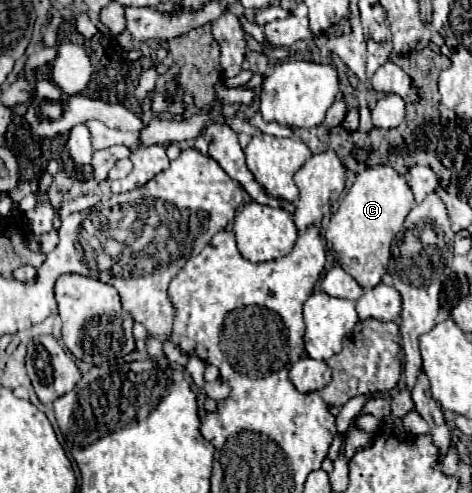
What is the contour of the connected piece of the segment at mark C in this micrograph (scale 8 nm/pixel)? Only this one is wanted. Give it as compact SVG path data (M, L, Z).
M378 166L366 168L356 174L352 188L346 192L338 210L332 214L330 226L324 236L332 244L334 260L364 290L374 288L388 270L390 244L414 204L414 194L410 192L406 178L390 166Z

